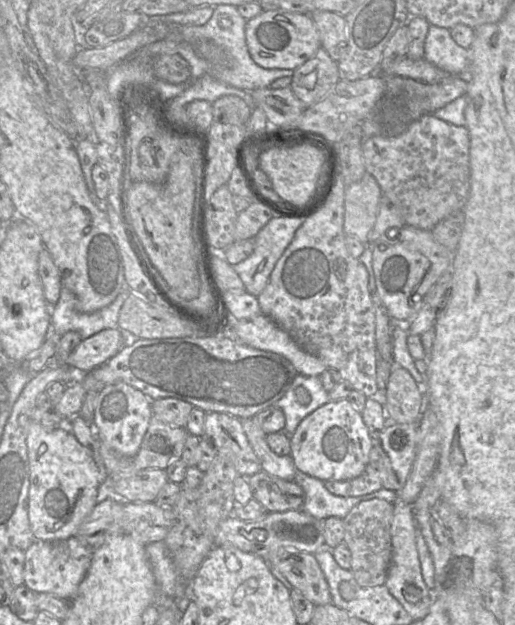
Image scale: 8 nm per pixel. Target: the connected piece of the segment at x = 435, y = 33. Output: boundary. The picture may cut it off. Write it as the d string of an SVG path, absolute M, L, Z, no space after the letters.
M430 24L424 59L445 71L448 77L461 77L468 81L469 50L453 40L450 29Z

